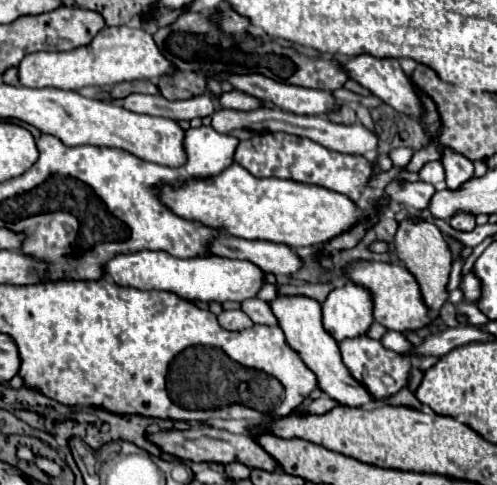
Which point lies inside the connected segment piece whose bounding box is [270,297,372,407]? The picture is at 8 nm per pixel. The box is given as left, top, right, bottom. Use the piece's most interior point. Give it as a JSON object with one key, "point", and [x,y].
{"point":[300,318]}

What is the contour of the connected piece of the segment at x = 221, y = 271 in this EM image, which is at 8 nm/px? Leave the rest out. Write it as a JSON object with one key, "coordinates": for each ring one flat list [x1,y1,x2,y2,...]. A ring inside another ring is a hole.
{"coordinates":[[138,251,130,255,116,255,106,263,106,273,122,287,136,289,158,289,170,291,186,301,202,303,224,303,224,301,246,301,256,297,262,287,264,273,250,261,226,259,226,257,196,257,196,259,178,259,164,251]]}

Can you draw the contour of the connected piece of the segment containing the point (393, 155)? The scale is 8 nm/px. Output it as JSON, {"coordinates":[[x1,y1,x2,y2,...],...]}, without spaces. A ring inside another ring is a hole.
{"coordinates":[[398,147,398,149,392,149,390,153,388,153,388,157,392,159,392,163,396,165,396,167,406,167,408,163,410,163,410,159,412,159,412,149,410,147]]}

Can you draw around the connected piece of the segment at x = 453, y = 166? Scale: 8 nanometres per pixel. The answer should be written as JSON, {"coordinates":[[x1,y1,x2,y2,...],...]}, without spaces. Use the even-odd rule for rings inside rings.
{"coordinates":[[442,149,442,165,446,169,448,189,458,189,464,181,468,181,474,175,472,161,454,153,452,149]]}

